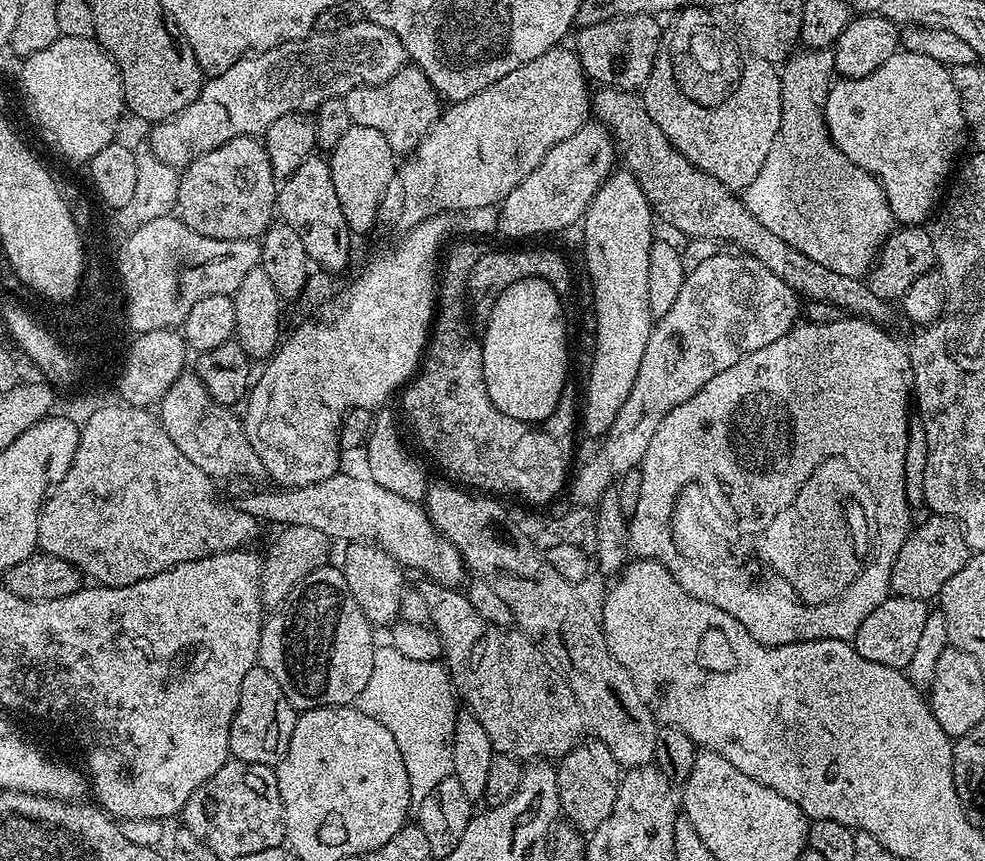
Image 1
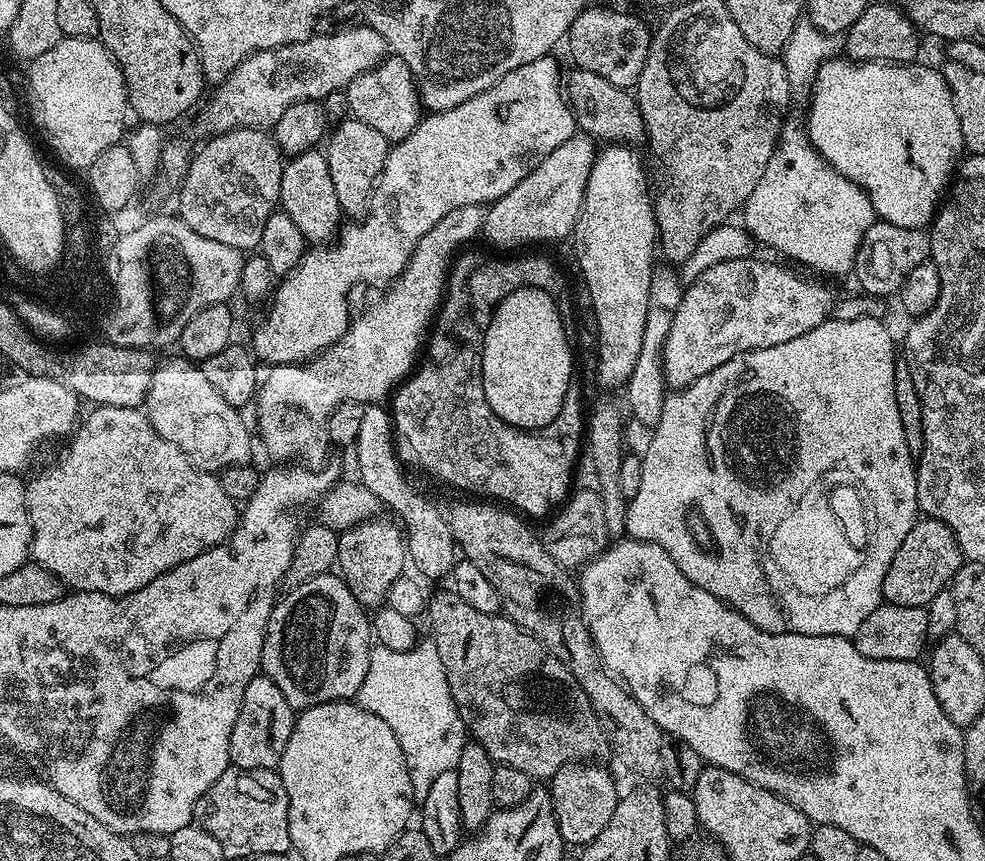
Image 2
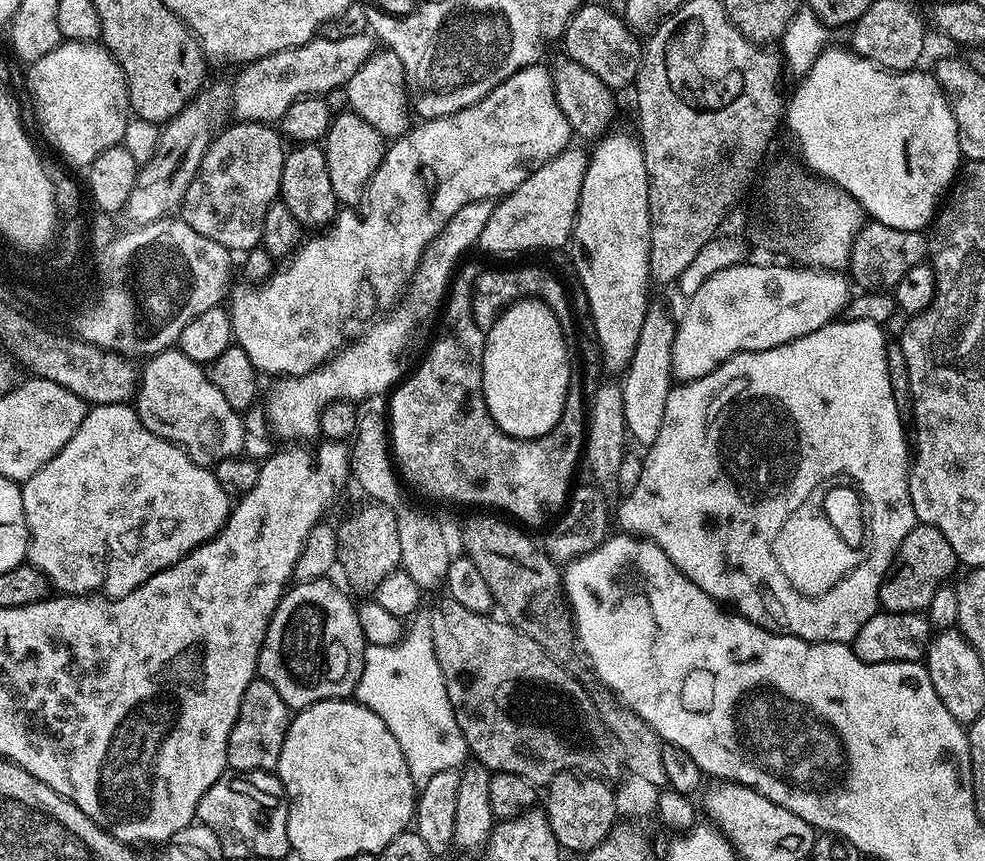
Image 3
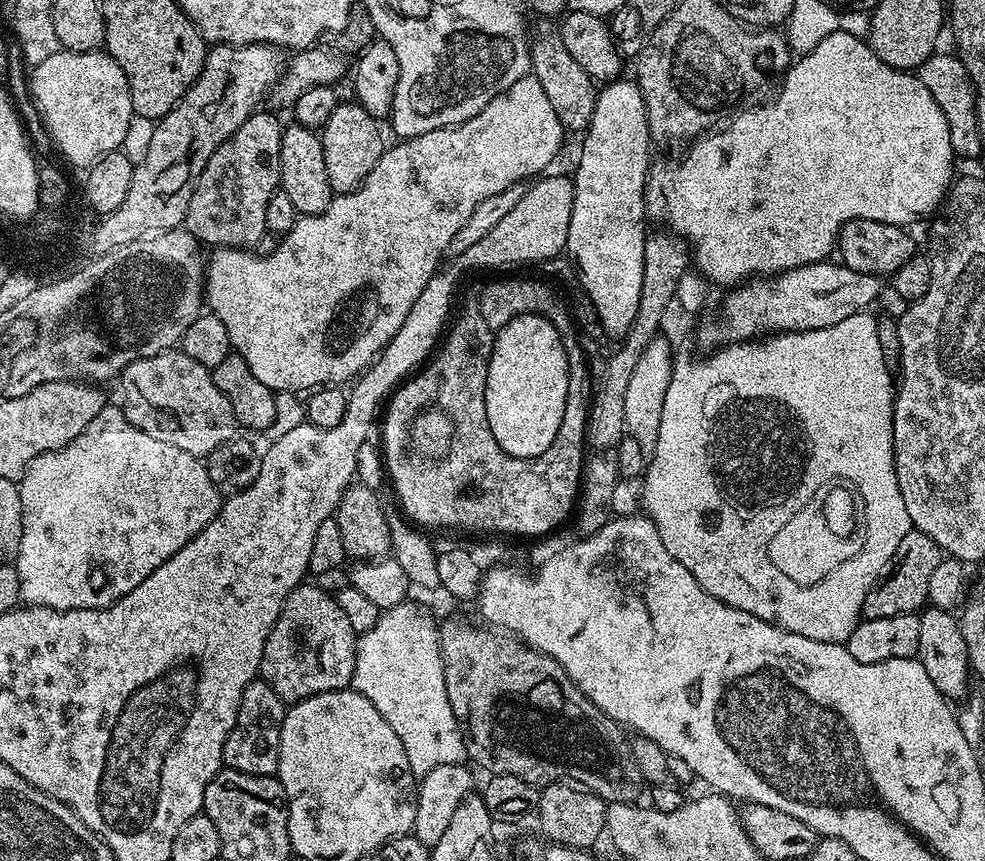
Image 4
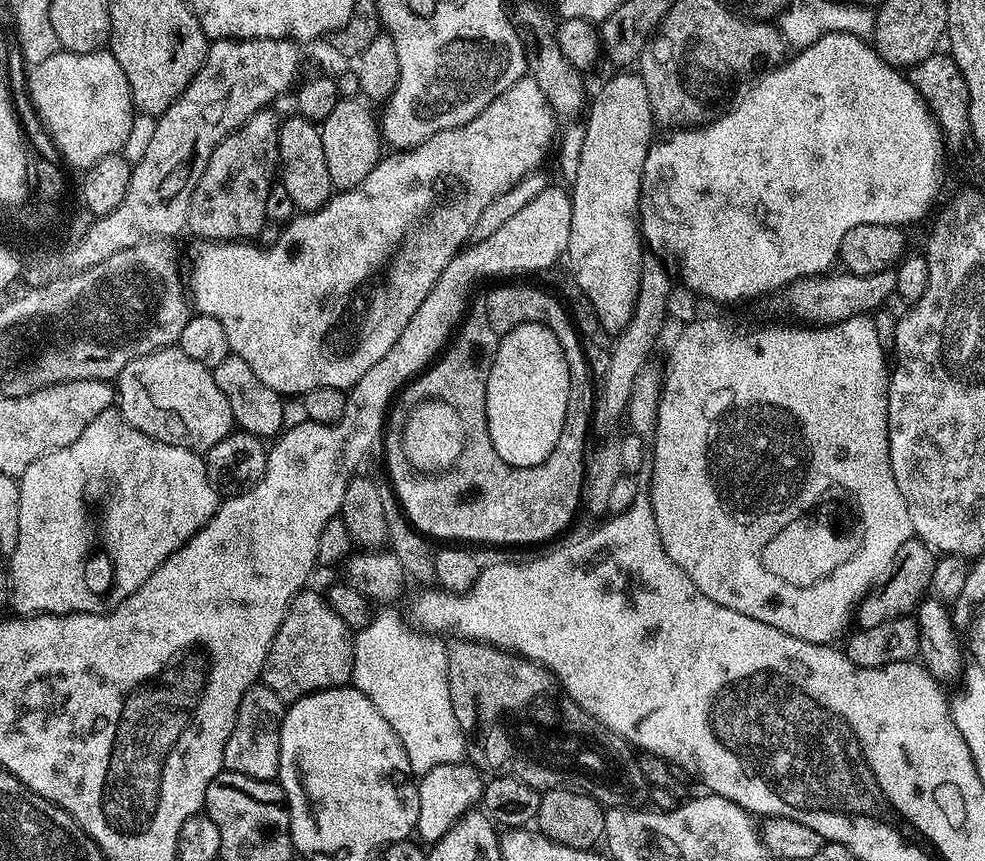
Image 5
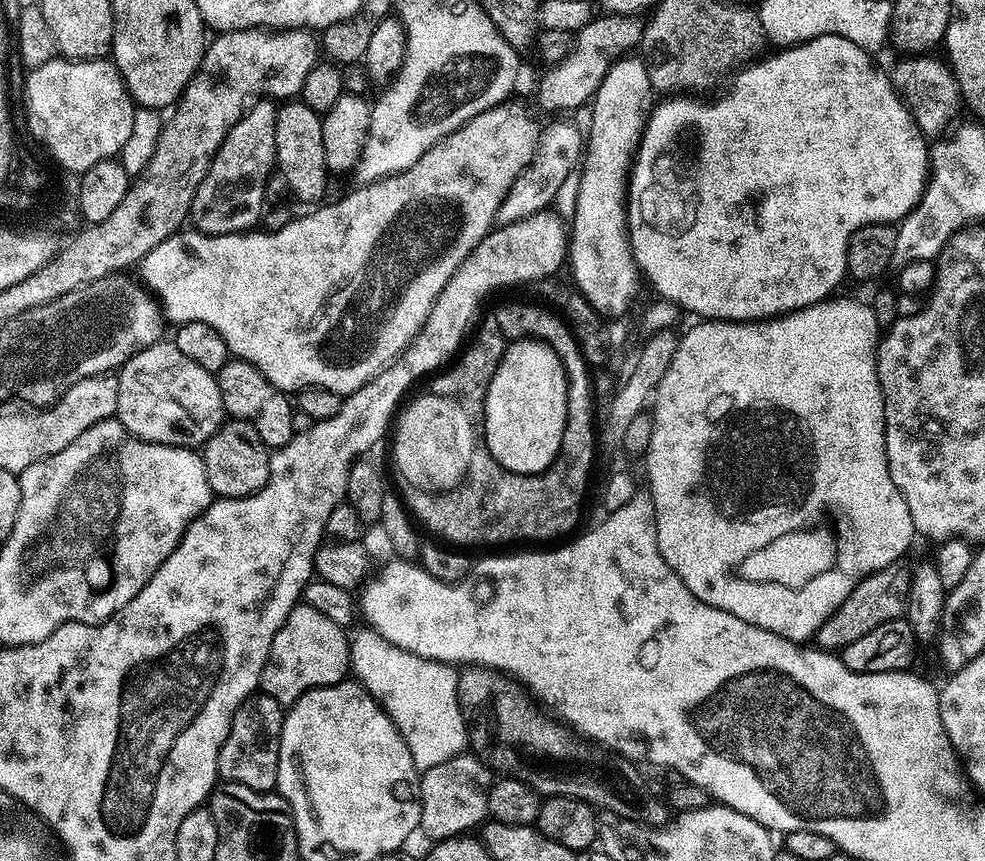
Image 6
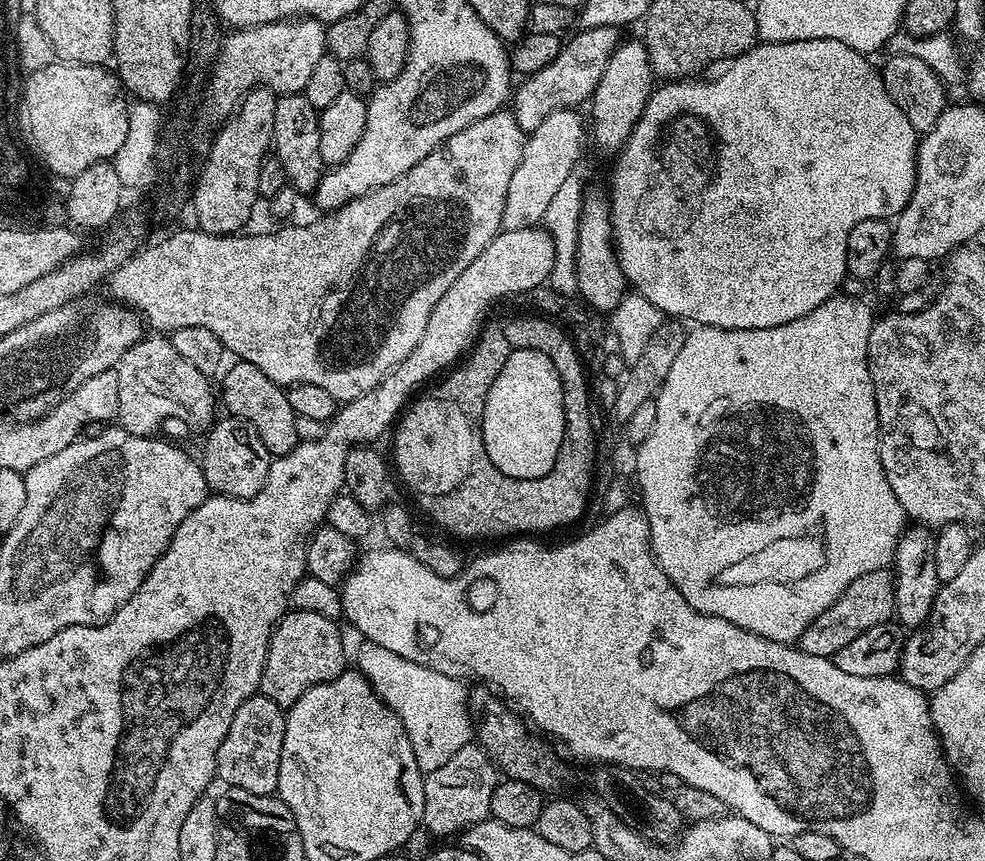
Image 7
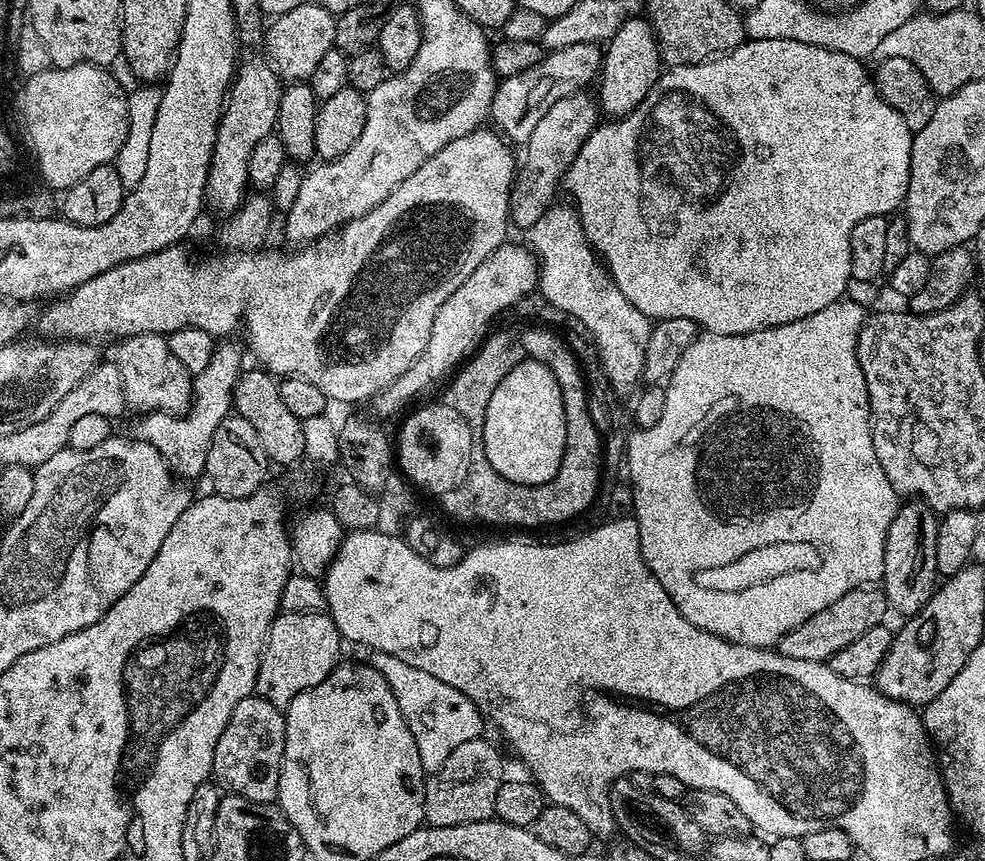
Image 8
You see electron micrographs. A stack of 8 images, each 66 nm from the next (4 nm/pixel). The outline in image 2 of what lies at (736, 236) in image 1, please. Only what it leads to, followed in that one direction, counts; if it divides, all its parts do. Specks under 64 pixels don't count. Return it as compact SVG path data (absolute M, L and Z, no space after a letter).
M573 67L571 71L566 76L566 99L572 108L577 129L597 142L608 140L604 142L625 146L643 145L646 140L644 119L636 104L635 95L629 89L606 82L602 74L594 74L590 70L577 67Z

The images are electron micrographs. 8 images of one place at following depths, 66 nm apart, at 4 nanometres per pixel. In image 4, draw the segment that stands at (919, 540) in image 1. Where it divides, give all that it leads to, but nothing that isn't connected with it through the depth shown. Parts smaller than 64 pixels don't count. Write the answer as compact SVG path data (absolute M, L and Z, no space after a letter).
M915 530L908 532L898 545L898 550L894 550L894 558L888 565L887 572L877 579L876 587L865 594L862 601L863 619L890 618L907 612L919 613L928 604L930 578L940 559L942 553L934 538Z

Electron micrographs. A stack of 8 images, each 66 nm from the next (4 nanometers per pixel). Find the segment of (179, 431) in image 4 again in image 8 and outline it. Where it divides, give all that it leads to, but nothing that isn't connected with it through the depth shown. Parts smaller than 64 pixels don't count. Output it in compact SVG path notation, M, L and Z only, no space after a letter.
M161 333L134 335L119 341L114 363L122 374L124 403L140 414L166 412L171 415L187 413L192 405L193 377L182 362L170 352L167 339Z

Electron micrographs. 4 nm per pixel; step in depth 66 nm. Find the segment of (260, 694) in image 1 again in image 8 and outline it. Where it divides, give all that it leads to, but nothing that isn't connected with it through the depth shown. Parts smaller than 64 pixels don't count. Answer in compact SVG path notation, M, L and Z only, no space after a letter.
M258 695L242 698L242 702L234 706L230 714L230 722L226 722L226 730L222 730L222 738L218 738L214 746L212 776L215 783L223 786L231 795L250 798L250 802L273 803L278 797L280 767L284 757L284 718L285 713L281 709L274 707Z

